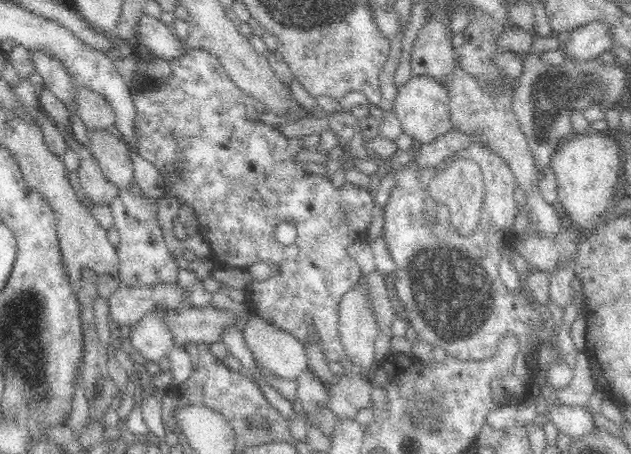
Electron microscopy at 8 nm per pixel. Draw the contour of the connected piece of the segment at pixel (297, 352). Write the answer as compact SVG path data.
M251 316L247 321L243 337L254 361L279 378L297 381L308 367L305 345L261 316Z

